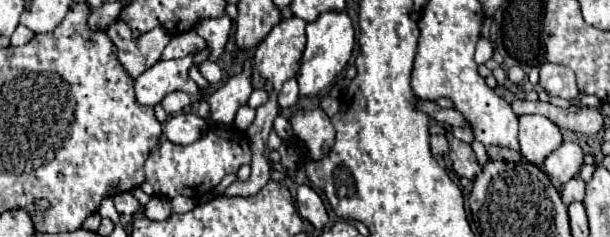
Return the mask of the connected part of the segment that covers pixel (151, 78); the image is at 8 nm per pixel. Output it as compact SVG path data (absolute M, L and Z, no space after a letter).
M187 55L181 61L159 61L149 71L135 79L135 99L139 105L155 107L171 91L197 95L199 87L189 79L187 71L193 59Z

